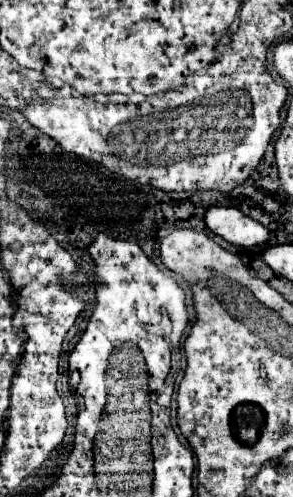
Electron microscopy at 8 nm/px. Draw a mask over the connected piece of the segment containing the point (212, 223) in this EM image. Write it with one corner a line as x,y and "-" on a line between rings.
209,208
205,214
207,228
235,246
259,246
269,242
271,232
257,220
245,216
237,208

